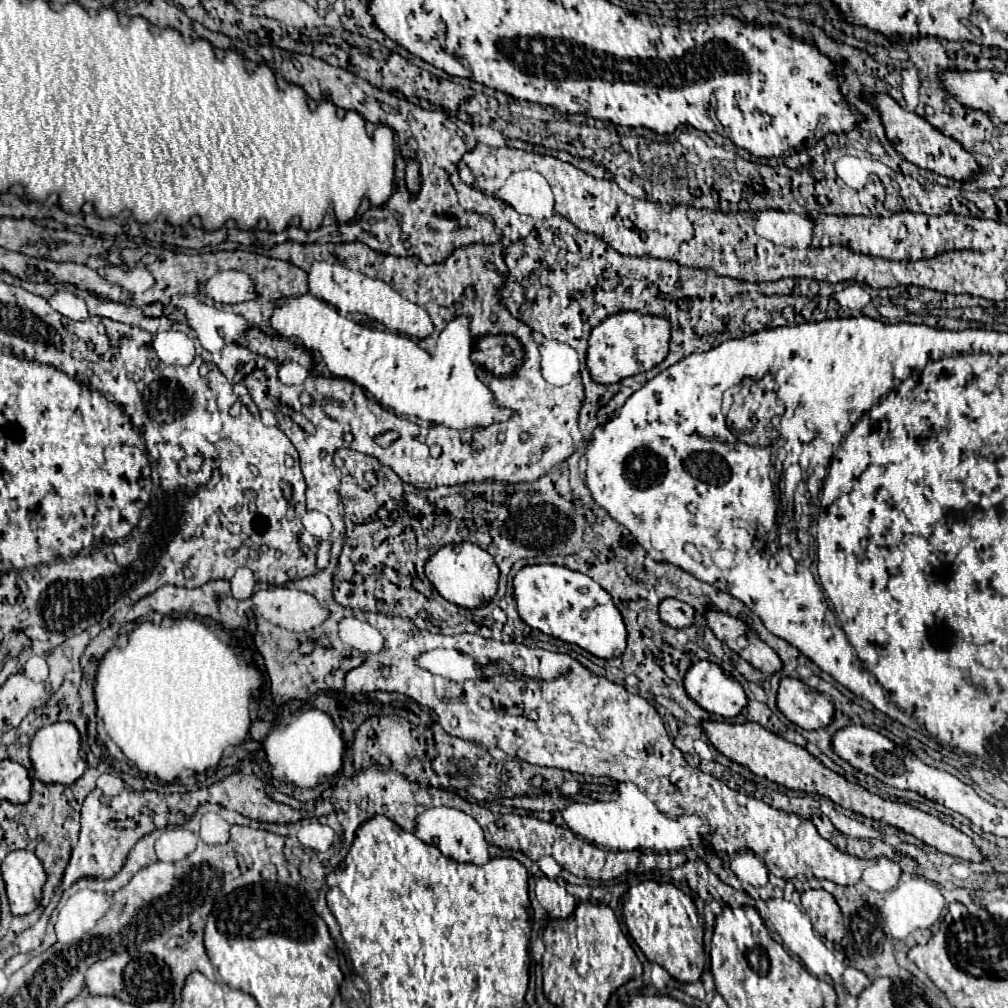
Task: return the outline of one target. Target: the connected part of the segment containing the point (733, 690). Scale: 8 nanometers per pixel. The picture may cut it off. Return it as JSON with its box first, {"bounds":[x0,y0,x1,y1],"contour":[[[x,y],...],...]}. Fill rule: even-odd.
{"bounds":[684,660,748,718],"contour":[[[710,660],[694,664],[684,678],[684,686],[698,706],[722,718],[738,716],[748,704],[742,684]]]}

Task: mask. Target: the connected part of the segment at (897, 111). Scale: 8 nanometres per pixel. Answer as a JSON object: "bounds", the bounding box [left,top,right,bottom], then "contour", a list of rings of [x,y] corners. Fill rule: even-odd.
{"bounds":[872,94,982,182],"contour":[[[888,94],[872,96],[872,102],[876,102],[876,108],[880,110],[880,114],[884,118],[884,128],[886,128],[888,140],[896,146],[896,150],[908,162],[912,162],[924,170],[930,170],[934,174],[940,174],[940,176],[946,176],[952,180],[960,180],[960,182],[968,182],[982,172],[982,168],[978,166],[972,152],[968,152],[958,140],[942,134],[926,118],[918,116],[916,112],[908,112],[908,110],[900,108],[898,102],[892,100]]]}

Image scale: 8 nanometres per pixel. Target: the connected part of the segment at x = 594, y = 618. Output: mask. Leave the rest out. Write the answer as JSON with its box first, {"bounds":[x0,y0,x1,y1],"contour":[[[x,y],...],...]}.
{"bounds":[514,566,626,658],"contour":[[[524,566],[514,578],[514,598],[520,618],[558,640],[578,644],[598,658],[616,658],[626,650],[626,626],[612,596],[590,576],[572,572],[566,566]]]}

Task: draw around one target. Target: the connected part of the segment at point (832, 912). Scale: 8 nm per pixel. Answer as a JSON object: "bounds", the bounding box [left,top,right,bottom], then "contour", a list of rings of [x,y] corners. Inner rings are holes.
{"bounds":[802,890,844,942],"contour":[[[806,890],[802,894],[802,908],[812,920],[812,926],[830,942],[840,942],[844,936],[842,912],[834,896],[826,890]]]}

